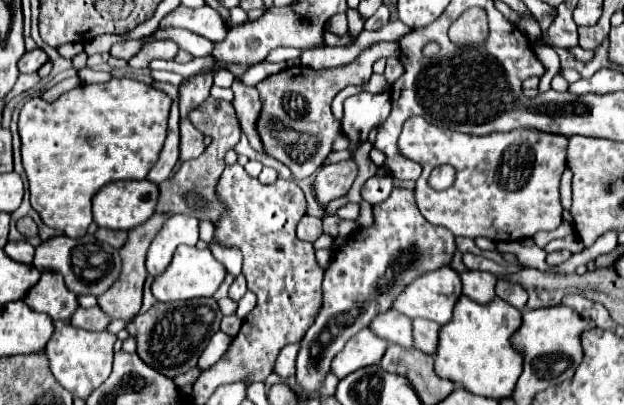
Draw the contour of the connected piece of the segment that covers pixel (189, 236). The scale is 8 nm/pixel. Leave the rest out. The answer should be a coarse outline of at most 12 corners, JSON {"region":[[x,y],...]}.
{"region":[[171,215],[147,251],[147,273],[161,275],[177,245],[199,241],[199,221]]}

